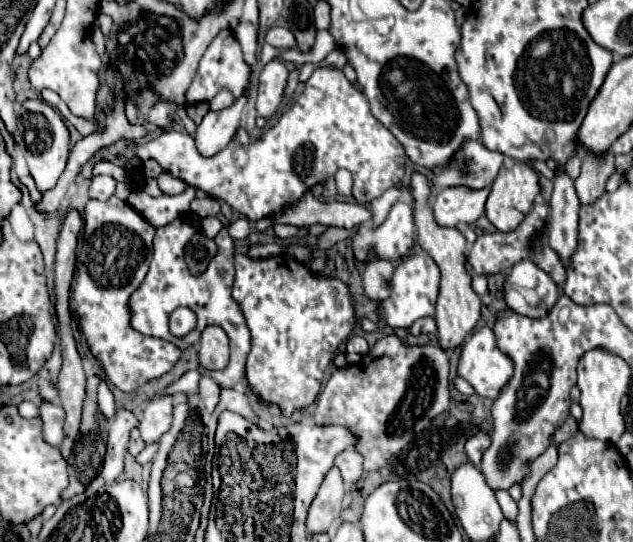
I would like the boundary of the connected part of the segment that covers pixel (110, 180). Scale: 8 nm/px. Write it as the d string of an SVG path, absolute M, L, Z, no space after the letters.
M96 175L92 179L92 185L90 185L90 197L106 201L106 199L110 199L114 195L114 189L116 189L116 179L114 177Z

